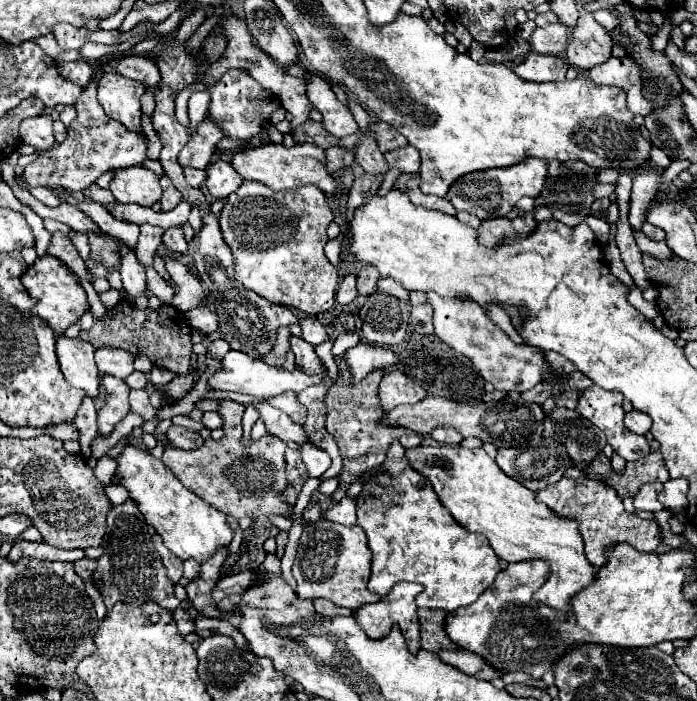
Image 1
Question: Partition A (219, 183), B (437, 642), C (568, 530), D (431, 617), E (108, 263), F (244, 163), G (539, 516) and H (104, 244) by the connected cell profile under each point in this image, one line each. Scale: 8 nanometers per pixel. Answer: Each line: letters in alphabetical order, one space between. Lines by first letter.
A
B D
C G
E H
F

